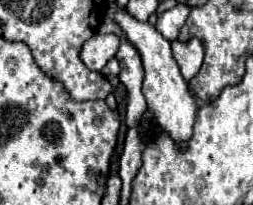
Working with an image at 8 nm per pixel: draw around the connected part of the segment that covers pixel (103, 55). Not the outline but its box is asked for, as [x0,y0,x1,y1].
[81,34,119,72]

